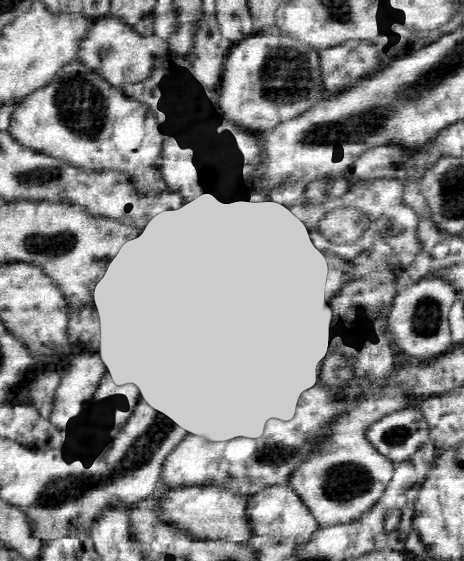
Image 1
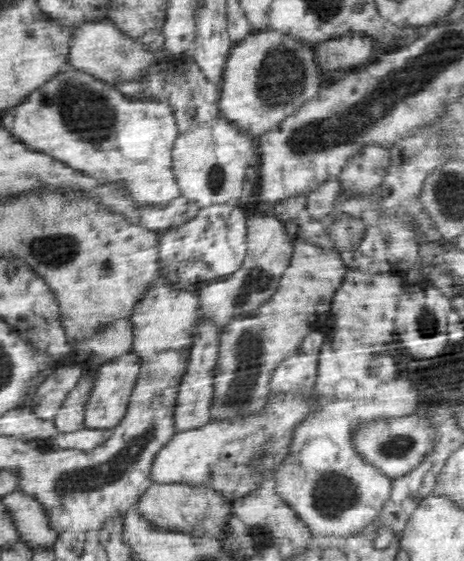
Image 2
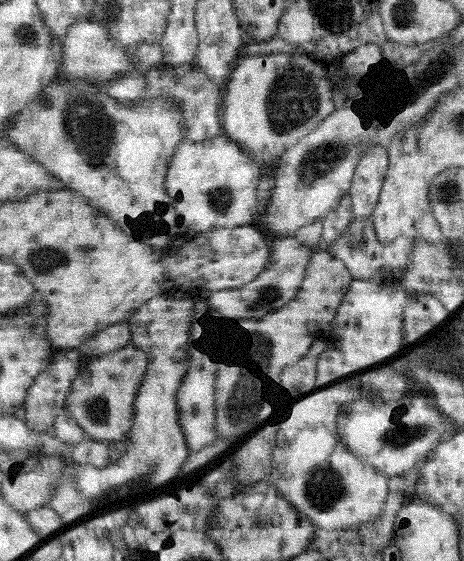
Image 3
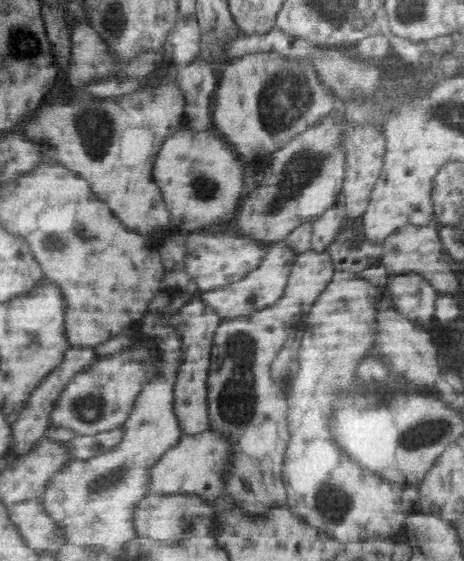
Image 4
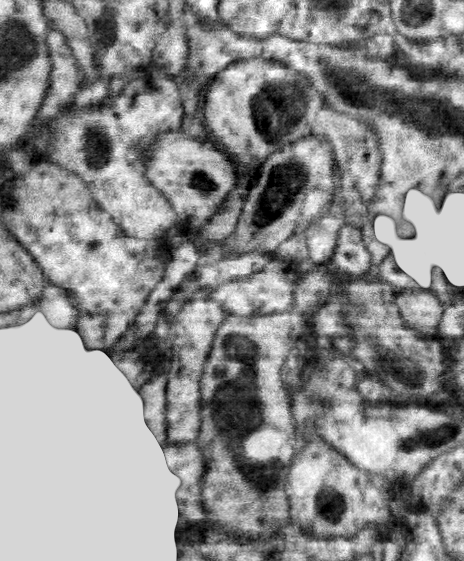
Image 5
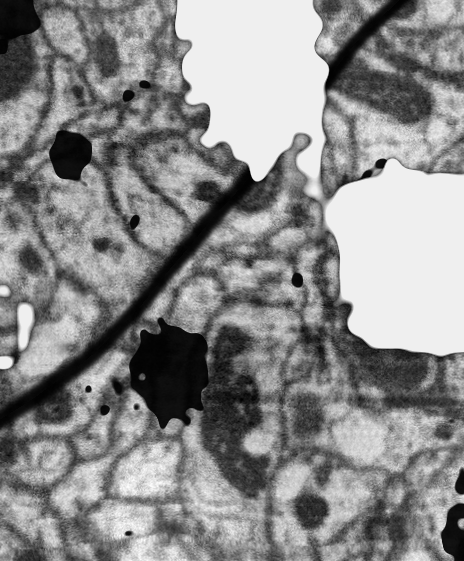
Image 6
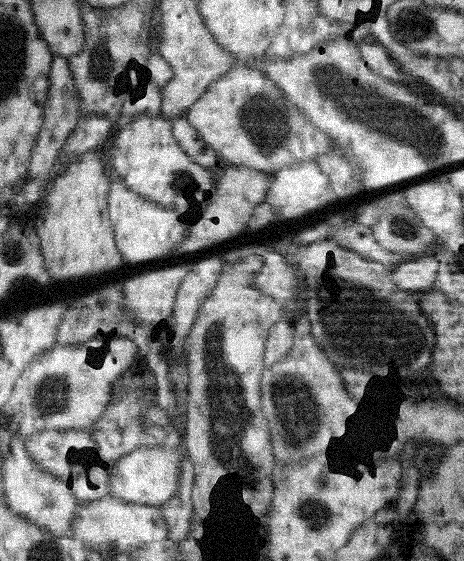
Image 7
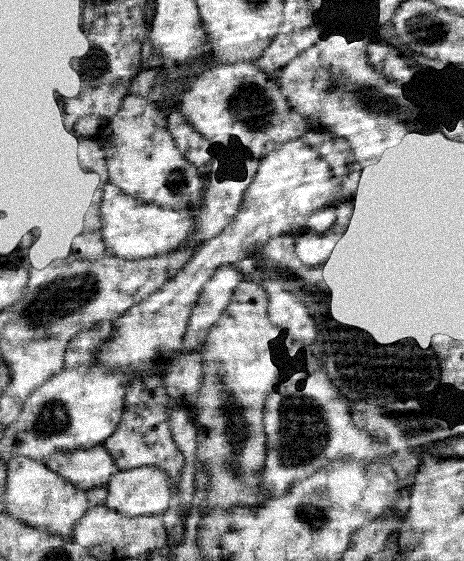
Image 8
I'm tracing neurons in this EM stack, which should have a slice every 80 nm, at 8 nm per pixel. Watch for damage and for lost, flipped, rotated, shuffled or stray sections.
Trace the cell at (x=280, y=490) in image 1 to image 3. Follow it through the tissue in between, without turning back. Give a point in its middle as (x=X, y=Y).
(x=258, y=527)

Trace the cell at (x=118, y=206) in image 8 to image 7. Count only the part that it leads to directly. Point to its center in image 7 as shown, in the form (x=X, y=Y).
(x=144, y=231)

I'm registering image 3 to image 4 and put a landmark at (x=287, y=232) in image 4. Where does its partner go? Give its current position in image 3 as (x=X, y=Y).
(x=297, y=235)

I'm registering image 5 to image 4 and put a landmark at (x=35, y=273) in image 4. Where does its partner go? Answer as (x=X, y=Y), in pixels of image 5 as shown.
(x=39, y=284)

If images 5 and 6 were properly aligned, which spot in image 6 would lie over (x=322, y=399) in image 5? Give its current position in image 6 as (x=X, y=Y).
(x=322, y=394)

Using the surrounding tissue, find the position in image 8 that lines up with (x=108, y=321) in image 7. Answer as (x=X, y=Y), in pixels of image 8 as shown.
(x=113, y=348)

